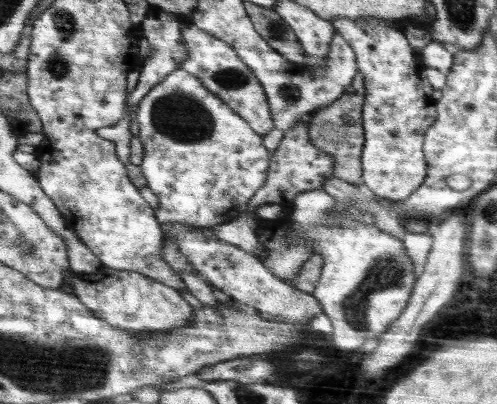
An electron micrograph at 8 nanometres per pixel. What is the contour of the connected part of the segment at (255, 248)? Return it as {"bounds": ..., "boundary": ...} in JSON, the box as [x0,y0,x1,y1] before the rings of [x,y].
{"bounds":[209,212,267,258],"boundary":[[[244,212],[240,217],[232,221],[225,222],[222,225],[209,226],[211,230],[218,234],[219,240],[228,244],[239,246],[242,250],[259,258],[267,248],[259,243],[256,237],[255,219]]]}

